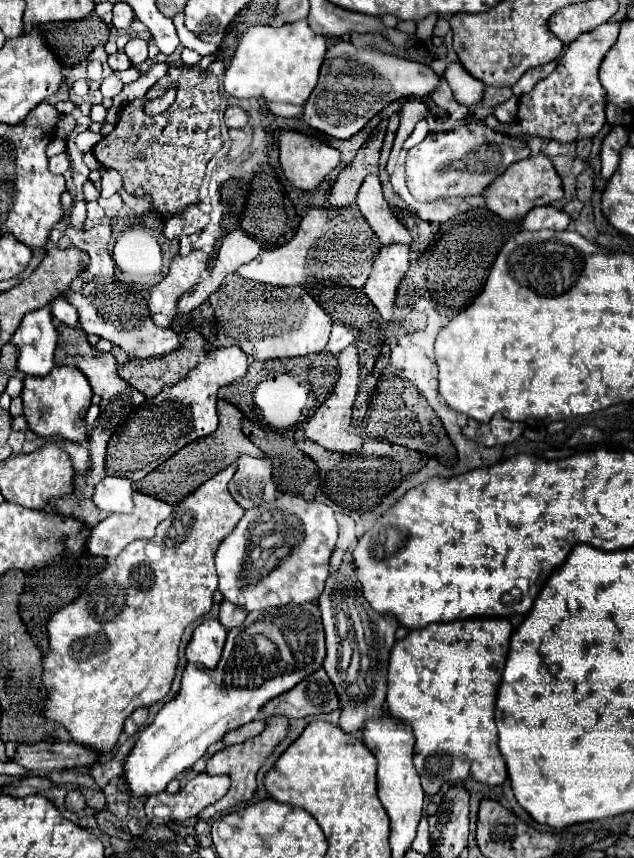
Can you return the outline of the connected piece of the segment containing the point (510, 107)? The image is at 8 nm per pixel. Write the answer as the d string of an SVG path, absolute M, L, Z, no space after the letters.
M512 96L510 100L506 100L506 102L498 104L498 106L494 106L494 108L492 108L492 114L494 114L494 118L496 118L498 122L510 124L510 122L514 122L512 118L516 116L516 108L518 108L518 98Z

